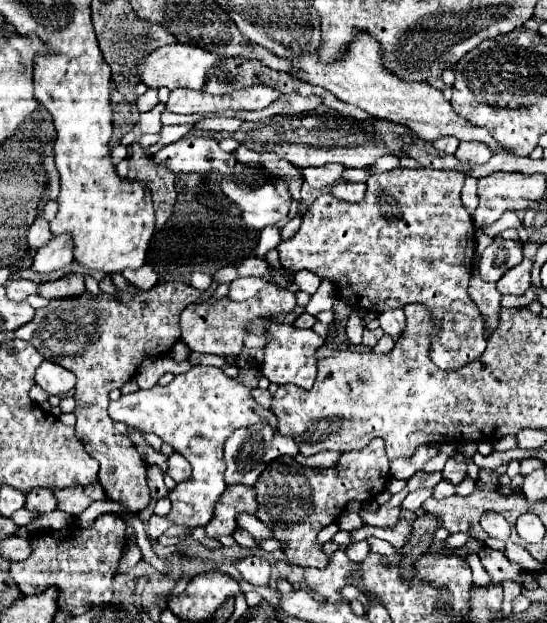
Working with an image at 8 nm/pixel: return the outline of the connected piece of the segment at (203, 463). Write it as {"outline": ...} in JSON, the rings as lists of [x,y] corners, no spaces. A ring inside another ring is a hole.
{"outline":[[[195,365],[191,371],[175,375],[175,379],[165,387],[141,389],[129,395],[121,395],[117,401],[109,403],[109,417],[113,421],[141,429],[143,433],[159,435],[193,467],[193,477],[189,481],[177,483],[177,487],[169,493],[169,501],[173,505],[171,513],[167,517],[153,515],[149,519],[147,535],[151,541],[157,541],[171,525],[193,529],[211,521],[215,503],[227,487],[223,479],[223,445],[227,437],[239,427],[267,423],[251,409],[253,403],[255,399],[245,385],[233,377],[227,377],[219,367],[205,365]]]}

